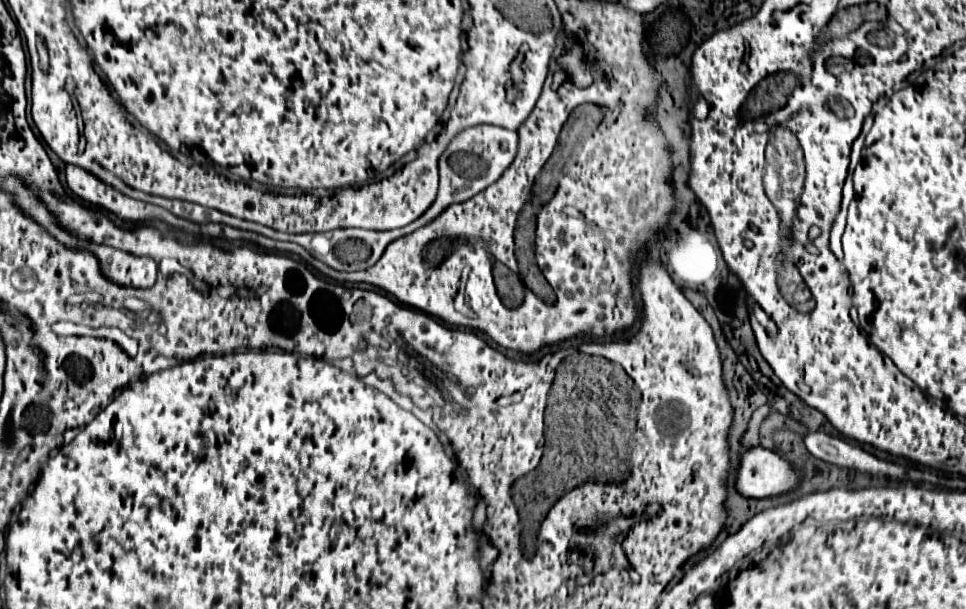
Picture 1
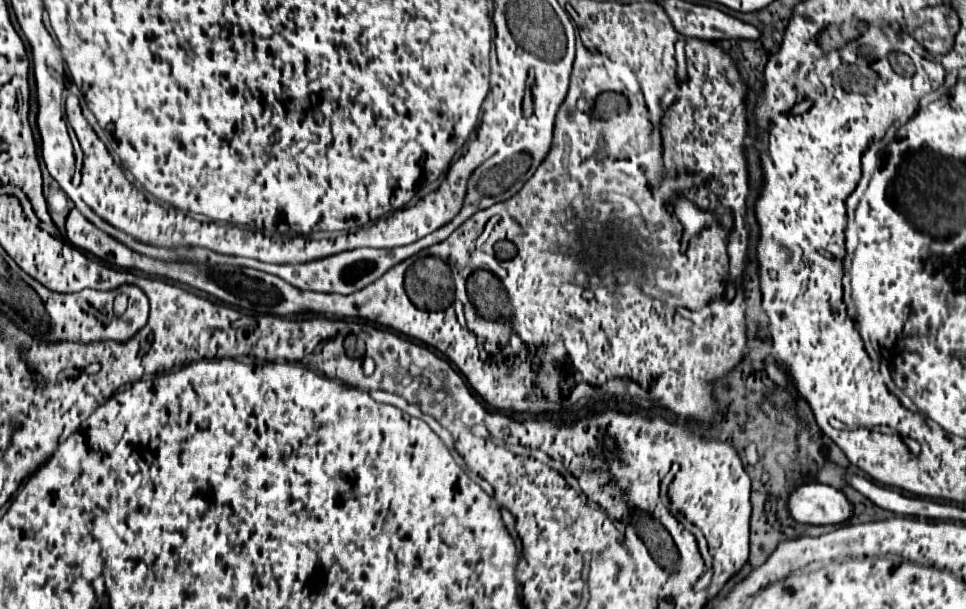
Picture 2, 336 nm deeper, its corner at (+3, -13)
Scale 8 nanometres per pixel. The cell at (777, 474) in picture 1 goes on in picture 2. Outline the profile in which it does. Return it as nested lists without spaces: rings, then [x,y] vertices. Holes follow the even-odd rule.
[[[820,482],[802,484],[788,496],[788,514],[800,524],[840,524],[852,516],[846,496]]]

